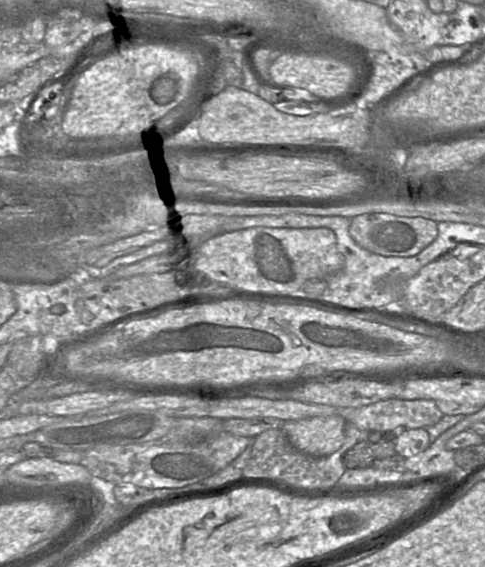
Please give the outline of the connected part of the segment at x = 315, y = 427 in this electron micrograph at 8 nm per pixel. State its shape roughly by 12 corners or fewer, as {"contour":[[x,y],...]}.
{"contour":[[339,415],[287,421],[301,452],[320,458],[345,441]]}

